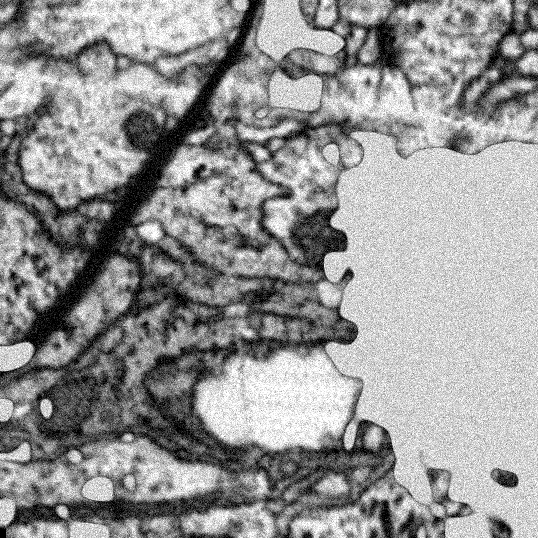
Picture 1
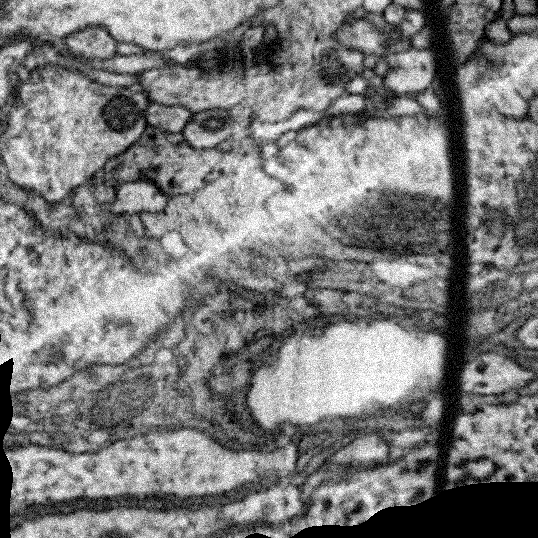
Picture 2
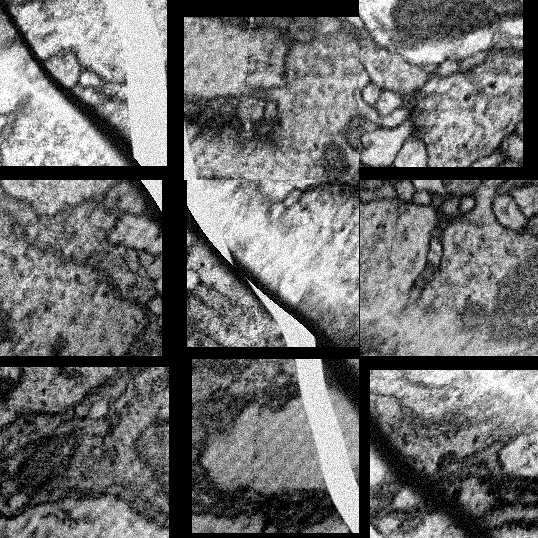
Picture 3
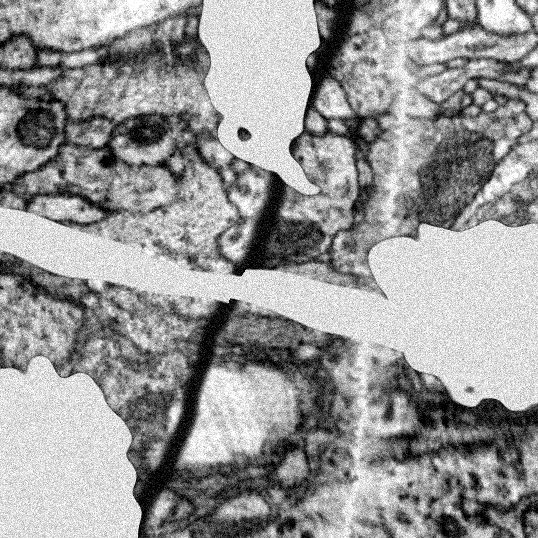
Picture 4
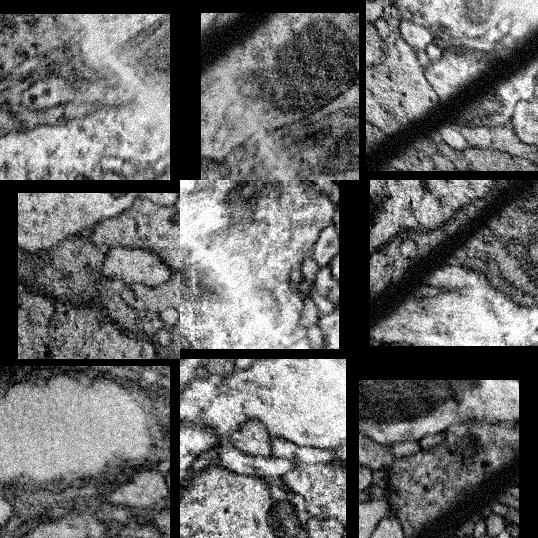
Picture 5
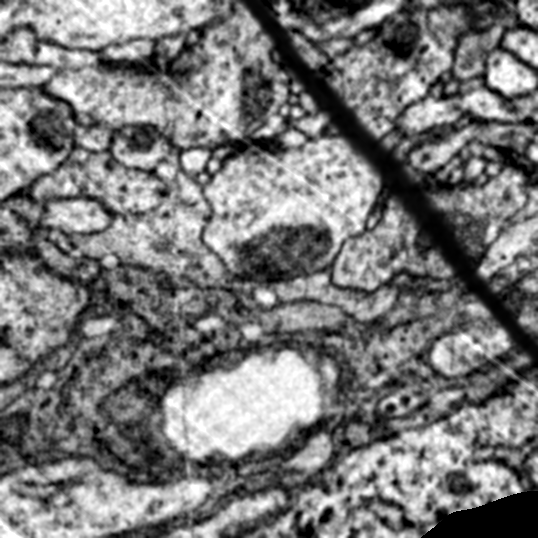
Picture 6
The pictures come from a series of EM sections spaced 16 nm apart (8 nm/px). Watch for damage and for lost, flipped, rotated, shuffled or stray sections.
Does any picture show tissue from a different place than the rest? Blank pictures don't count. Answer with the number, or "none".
none

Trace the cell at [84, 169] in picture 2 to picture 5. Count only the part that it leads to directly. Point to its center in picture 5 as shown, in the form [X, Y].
[230, 531]

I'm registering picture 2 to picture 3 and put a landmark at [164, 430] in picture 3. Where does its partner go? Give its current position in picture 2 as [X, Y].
[234, 362]

